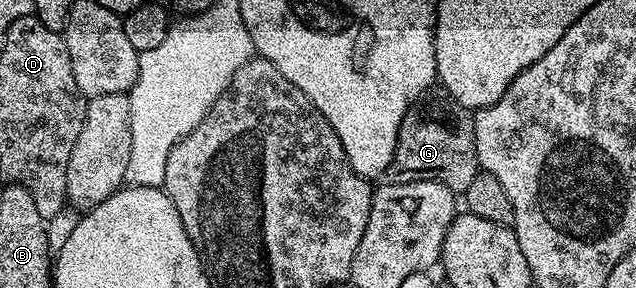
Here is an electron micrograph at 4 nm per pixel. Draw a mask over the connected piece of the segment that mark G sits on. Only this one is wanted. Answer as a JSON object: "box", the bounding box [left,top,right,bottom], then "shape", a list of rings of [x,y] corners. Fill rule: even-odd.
{"box":[389,97,481,192],"shape":[[[428,97],[405,112],[389,174],[397,182],[436,182],[462,192],[481,173],[475,143],[475,120],[472,111],[457,104],[454,98],[442,97]]]}

